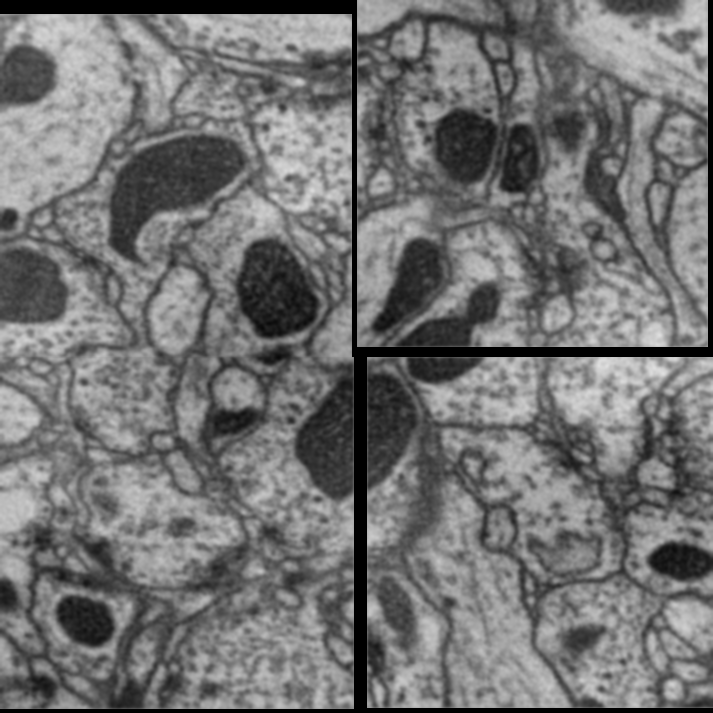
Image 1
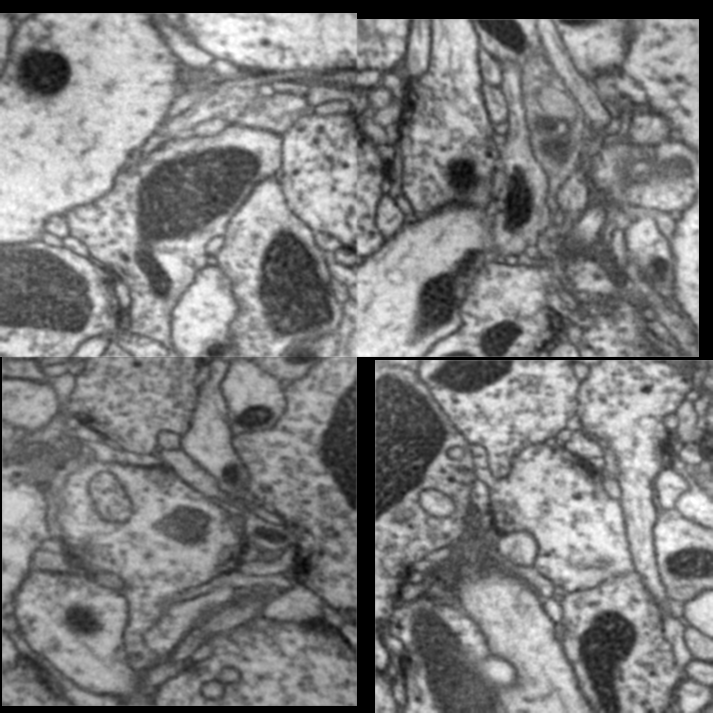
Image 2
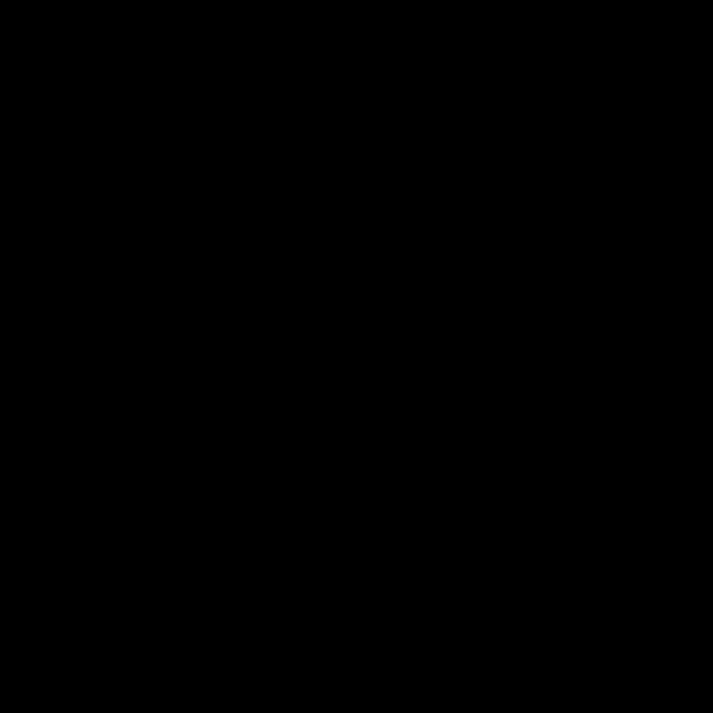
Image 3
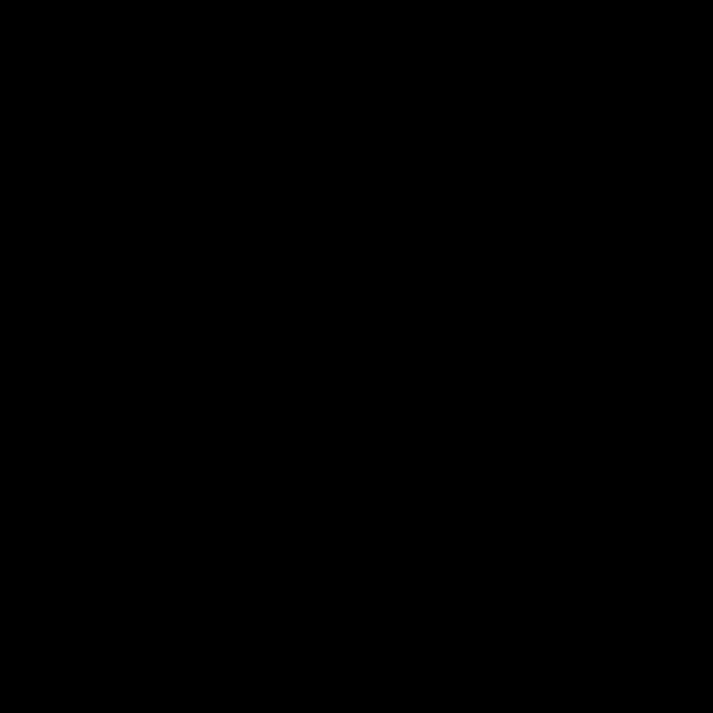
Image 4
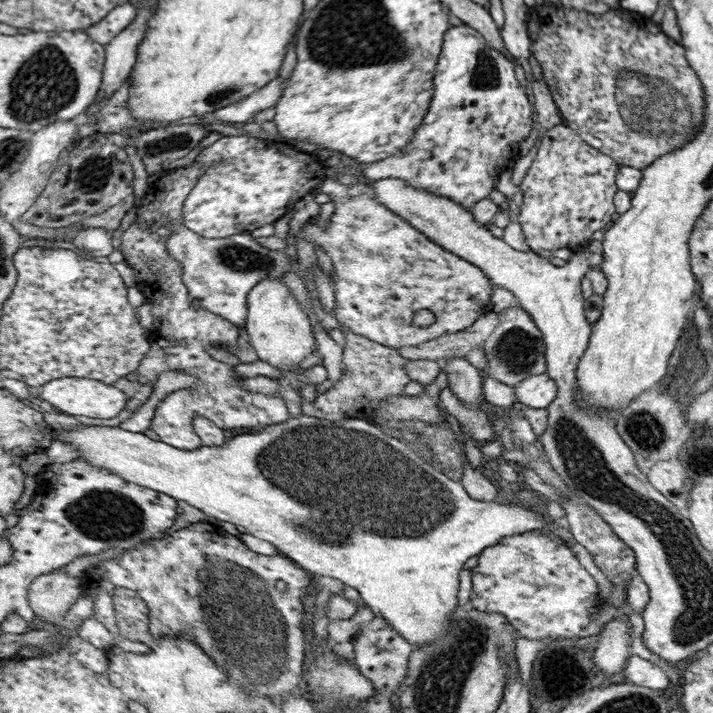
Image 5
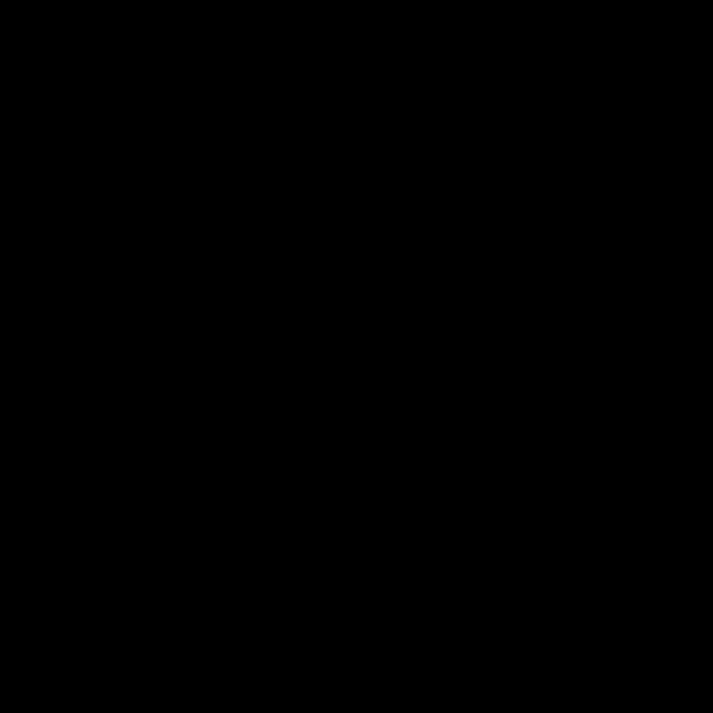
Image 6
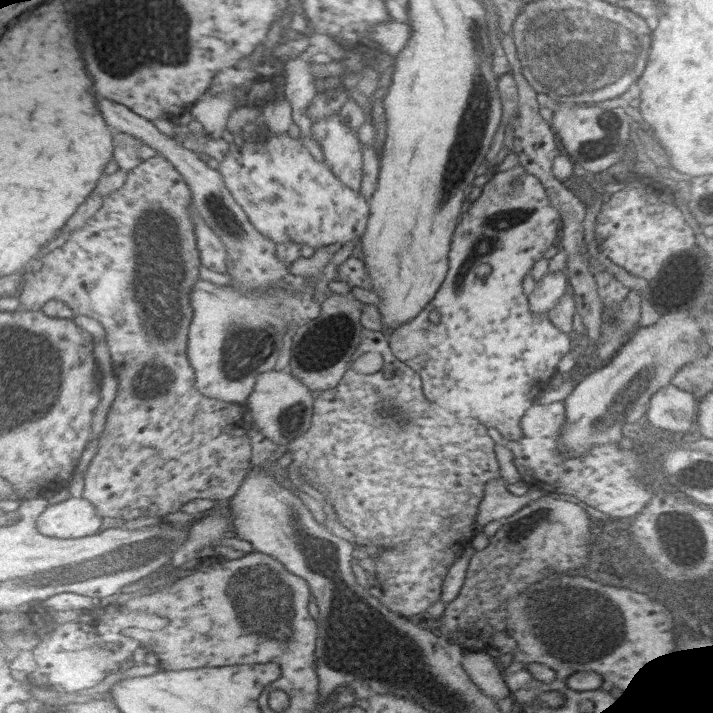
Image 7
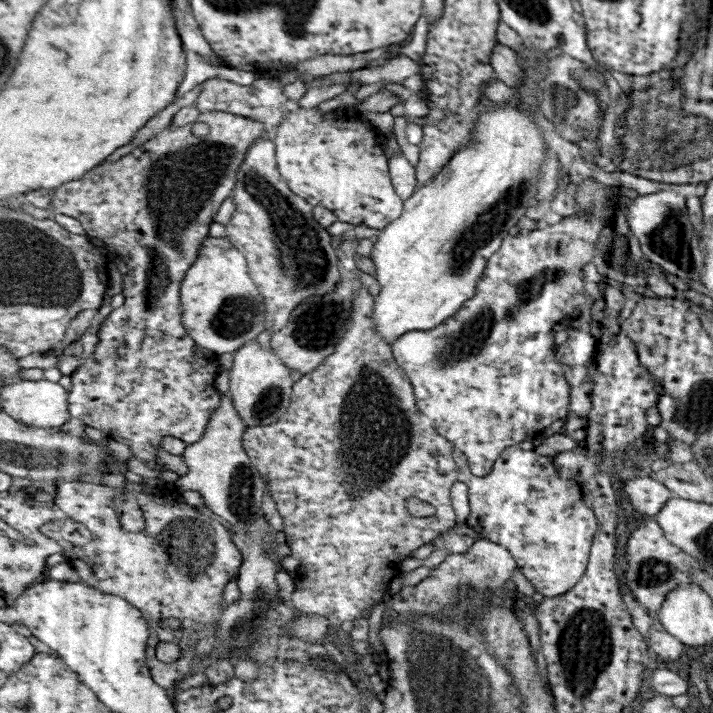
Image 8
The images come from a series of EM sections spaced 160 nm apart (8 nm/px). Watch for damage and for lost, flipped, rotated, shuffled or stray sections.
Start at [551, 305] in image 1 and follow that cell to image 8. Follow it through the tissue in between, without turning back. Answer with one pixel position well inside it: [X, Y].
[579, 346]

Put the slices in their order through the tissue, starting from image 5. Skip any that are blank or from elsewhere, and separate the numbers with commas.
5, 7, 8, 2, 1

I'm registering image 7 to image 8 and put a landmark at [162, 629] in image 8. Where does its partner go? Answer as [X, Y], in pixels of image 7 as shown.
[258, 677]

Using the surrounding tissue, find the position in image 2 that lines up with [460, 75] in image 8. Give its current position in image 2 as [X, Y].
[449, 100]

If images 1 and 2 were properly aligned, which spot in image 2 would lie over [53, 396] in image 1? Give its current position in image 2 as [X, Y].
[59, 394]

